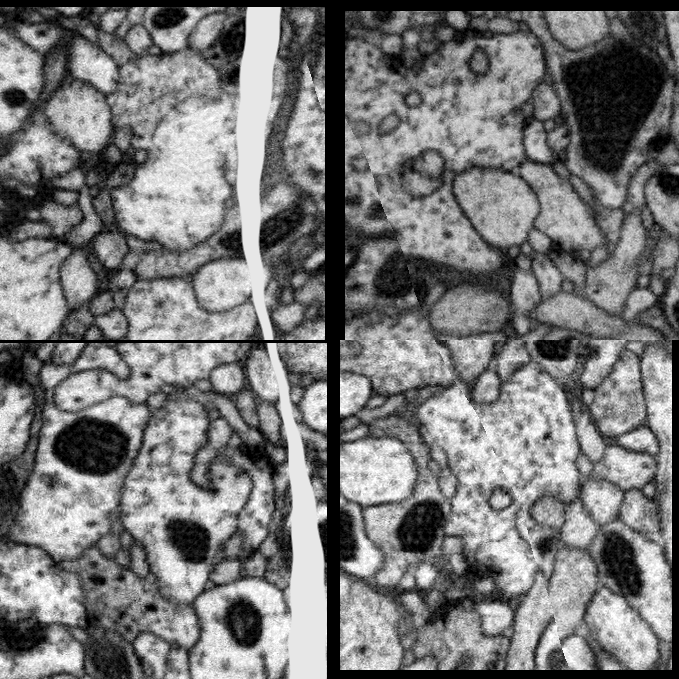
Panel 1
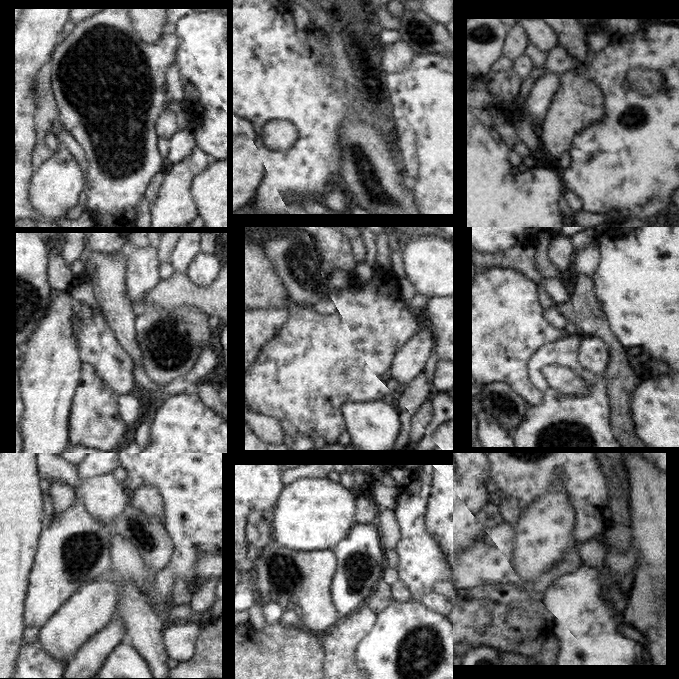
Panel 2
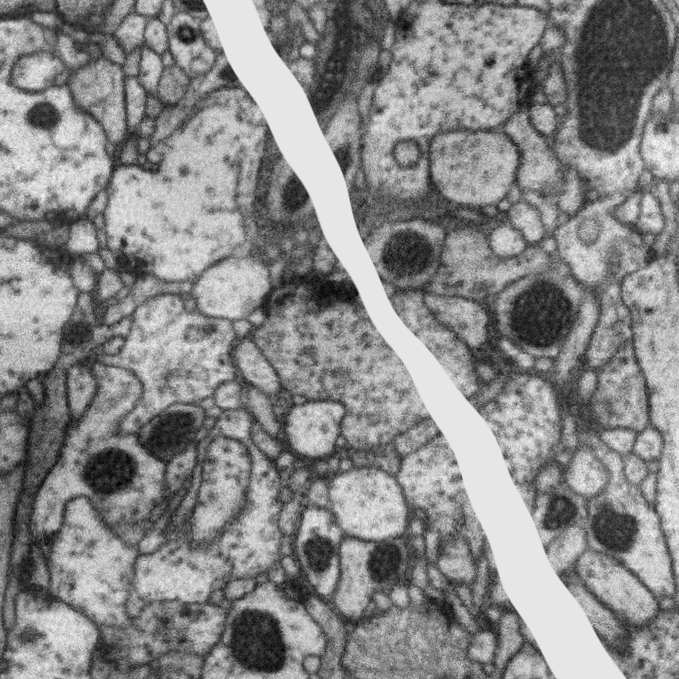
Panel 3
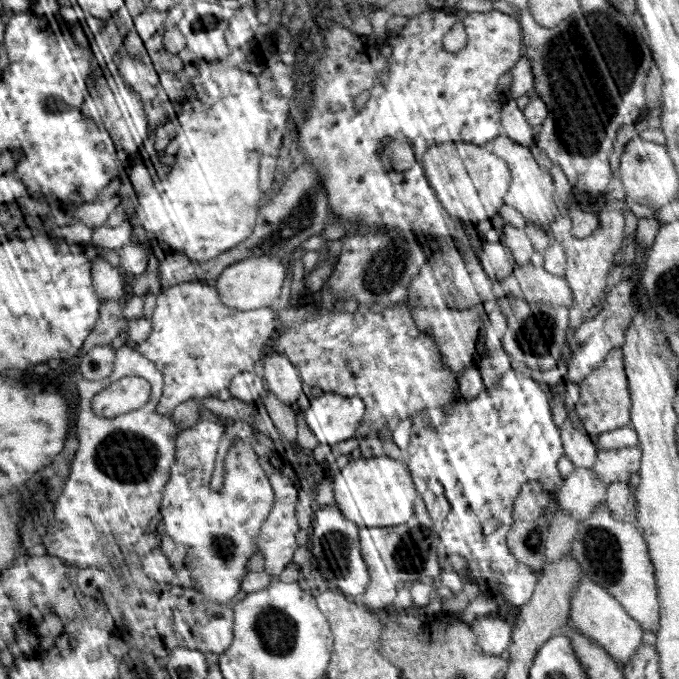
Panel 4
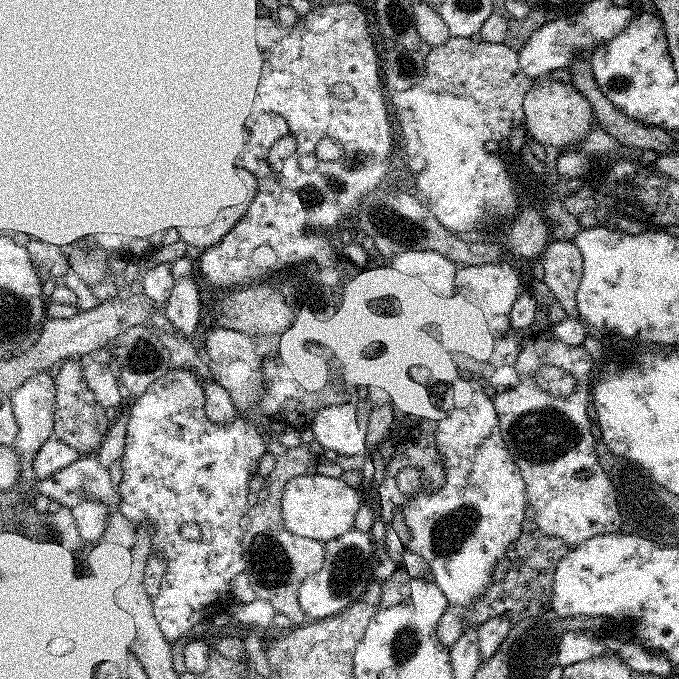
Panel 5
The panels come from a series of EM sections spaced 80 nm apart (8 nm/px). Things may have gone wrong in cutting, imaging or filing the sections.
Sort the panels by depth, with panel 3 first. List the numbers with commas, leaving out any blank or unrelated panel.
3, 2, 4, 1, 5

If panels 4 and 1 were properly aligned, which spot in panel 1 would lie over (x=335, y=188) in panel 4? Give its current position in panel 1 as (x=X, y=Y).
(x=352, y=187)

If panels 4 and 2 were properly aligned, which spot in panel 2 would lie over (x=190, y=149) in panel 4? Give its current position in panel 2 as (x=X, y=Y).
(x=496, y=158)

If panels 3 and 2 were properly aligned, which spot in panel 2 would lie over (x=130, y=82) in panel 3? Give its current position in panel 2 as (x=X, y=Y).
(x=546, y=86)

